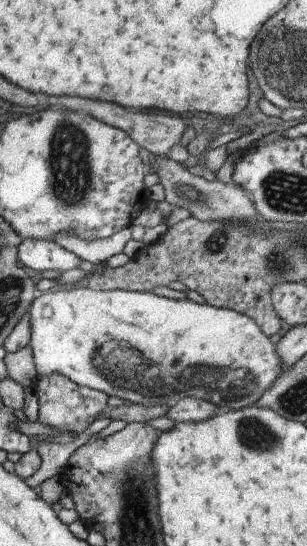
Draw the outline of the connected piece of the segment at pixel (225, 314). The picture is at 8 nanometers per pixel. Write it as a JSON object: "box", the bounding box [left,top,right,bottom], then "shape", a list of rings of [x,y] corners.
{"box":[30,286,286,410],"shape":[[[64,286],[55,293],[44,294],[31,307],[33,315],[33,340],[30,346],[34,348],[35,360],[40,376],[54,372],[62,372],[80,385],[88,386],[110,395],[127,399],[134,404],[168,404],[178,405],[182,399],[192,397],[213,401],[225,410],[238,410],[253,403],[268,389],[277,377],[286,370],[281,369],[281,359],[276,355],[275,344],[265,334],[262,327],[253,319],[235,310],[214,307],[210,304],[197,303],[188,298],[171,299],[150,292],[138,292],[128,289],[100,290],[90,287]]]}

